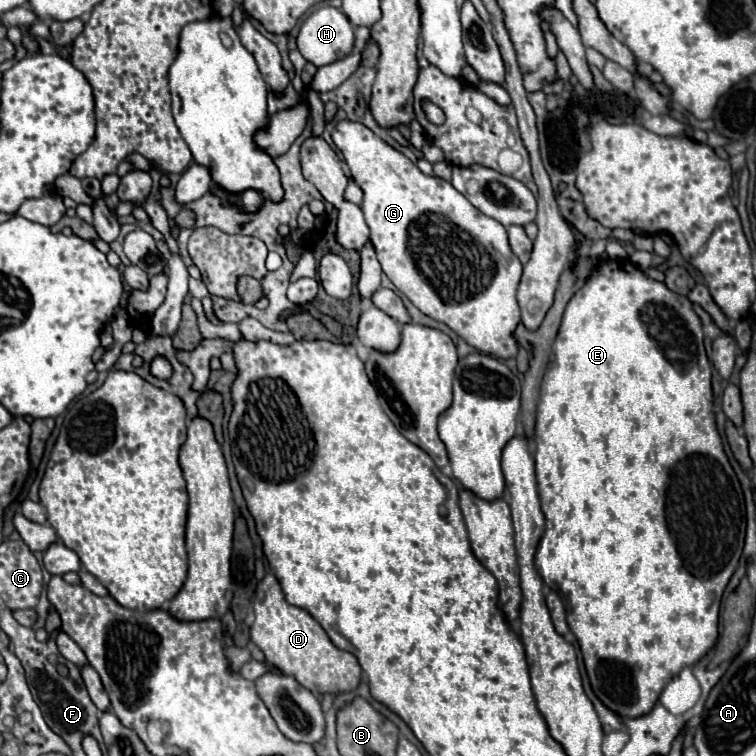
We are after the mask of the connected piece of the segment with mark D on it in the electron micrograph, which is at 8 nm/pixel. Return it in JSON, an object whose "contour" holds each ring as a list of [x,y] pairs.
{"contour":[[[266,574],[262,578],[262,582],[258,584],[256,598],[254,598],[254,614],[256,614],[256,618],[254,618],[254,624],[250,626],[250,640],[258,648],[262,648],[268,664],[272,664],[274,668],[278,668],[284,674],[296,676],[296,680],[300,680],[300,684],[304,684],[304,688],[312,688],[312,692],[318,690],[320,694],[324,694],[324,692],[338,694],[338,692],[344,692],[344,690],[354,690],[358,686],[362,670],[360,670],[360,664],[358,664],[356,656],[346,652],[346,650],[336,648],[330,642],[324,628],[304,608],[288,604],[286,598],[284,598],[282,586],[280,586],[280,582],[274,574]]]}

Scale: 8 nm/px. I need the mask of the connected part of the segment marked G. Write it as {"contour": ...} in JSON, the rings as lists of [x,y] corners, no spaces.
{"contour":[[[342,120],[336,124],[332,140],[344,154],[354,182],[364,192],[362,210],[370,228],[370,242],[374,244],[380,266],[392,284],[420,312],[450,326],[466,340],[466,344],[496,358],[514,358],[518,344],[512,332],[520,322],[516,288],[522,276],[522,264],[512,256],[506,228],[498,220],[476,210],[448,180],[424,174],[400,150],[386,144],[364,124]]]}

